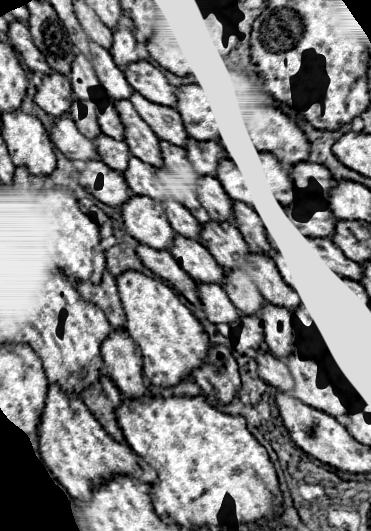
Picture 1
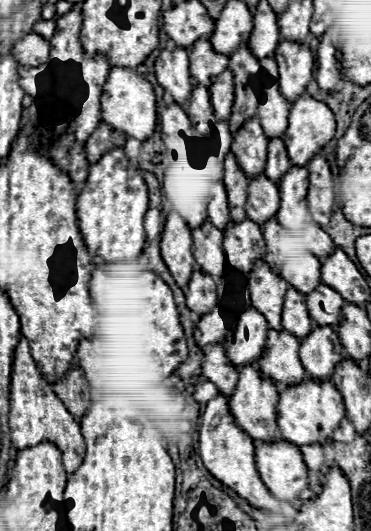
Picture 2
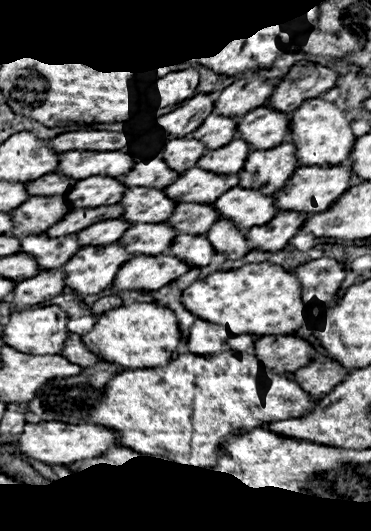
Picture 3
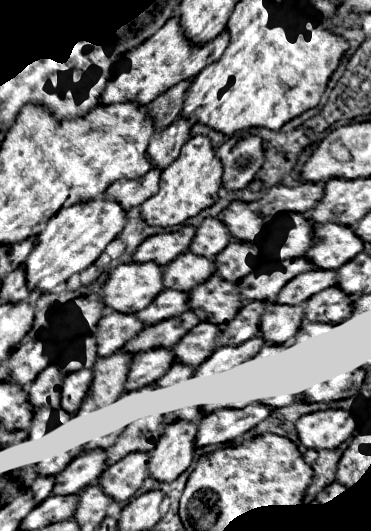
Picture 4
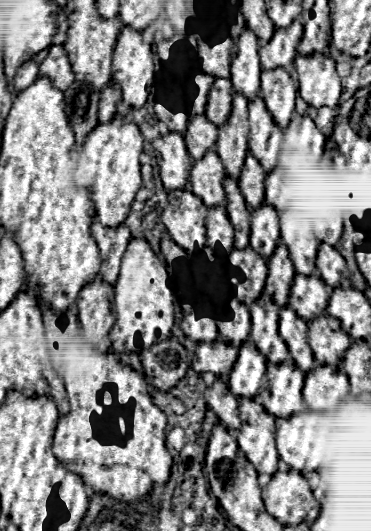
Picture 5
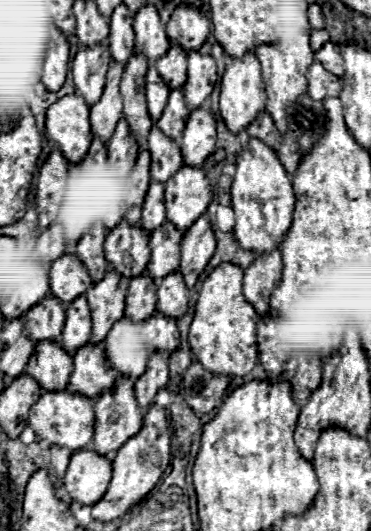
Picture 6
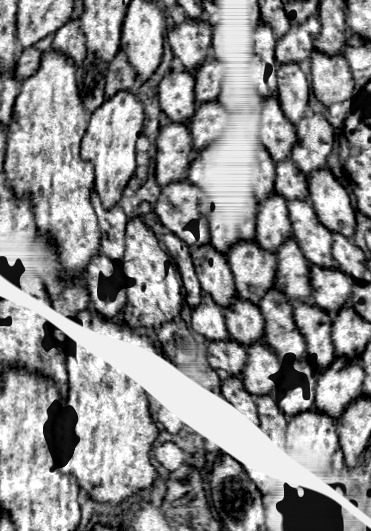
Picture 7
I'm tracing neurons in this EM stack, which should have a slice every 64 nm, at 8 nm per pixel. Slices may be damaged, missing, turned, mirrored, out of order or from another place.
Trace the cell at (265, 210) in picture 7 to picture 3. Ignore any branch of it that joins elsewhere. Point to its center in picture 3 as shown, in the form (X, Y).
(93, 192)

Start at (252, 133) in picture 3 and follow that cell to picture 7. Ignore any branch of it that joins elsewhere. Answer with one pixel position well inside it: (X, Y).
(340, 385)

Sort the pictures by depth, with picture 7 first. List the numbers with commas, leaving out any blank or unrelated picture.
7, 5, 1, 4, 6, 2, 3

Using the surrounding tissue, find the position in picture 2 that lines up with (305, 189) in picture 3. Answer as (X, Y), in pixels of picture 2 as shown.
(255, 386)

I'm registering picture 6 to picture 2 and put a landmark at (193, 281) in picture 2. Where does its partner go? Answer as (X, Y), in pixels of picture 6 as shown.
(182, 276)

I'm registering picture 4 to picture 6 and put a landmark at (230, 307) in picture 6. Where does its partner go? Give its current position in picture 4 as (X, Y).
(176, 189)

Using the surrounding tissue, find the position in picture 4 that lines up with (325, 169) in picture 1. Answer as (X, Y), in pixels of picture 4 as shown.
(297, 402)

